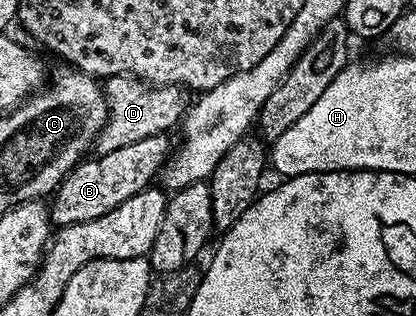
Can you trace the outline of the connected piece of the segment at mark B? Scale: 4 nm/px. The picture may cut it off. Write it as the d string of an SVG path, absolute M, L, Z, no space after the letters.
M168 134L146 136L146 140L126 144L123 148L114 148L114 152L85 157L61 180L51 199L50 221L53 227L98 220L98 216L106 216L106 212L118 208L122 200L130 200L130 196L138 196L138 192L149 189L155 183L152 182L155 178L157 181L158 175L164 169L164 163L170 157L168 140Z

